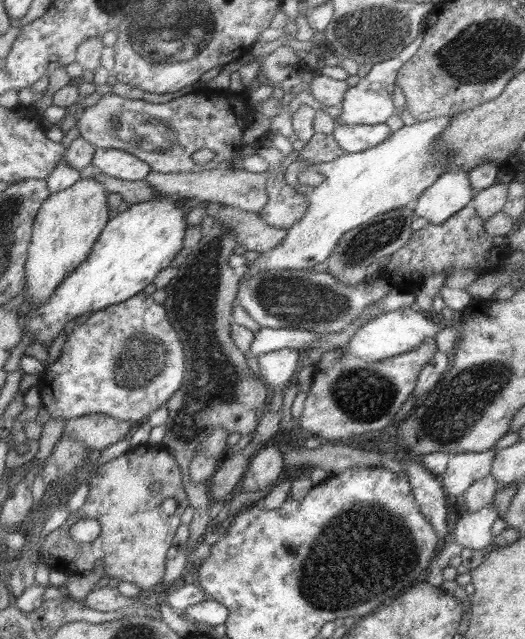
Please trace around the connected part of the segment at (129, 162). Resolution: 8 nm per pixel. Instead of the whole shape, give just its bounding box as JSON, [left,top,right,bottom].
[90,149,150,181]

